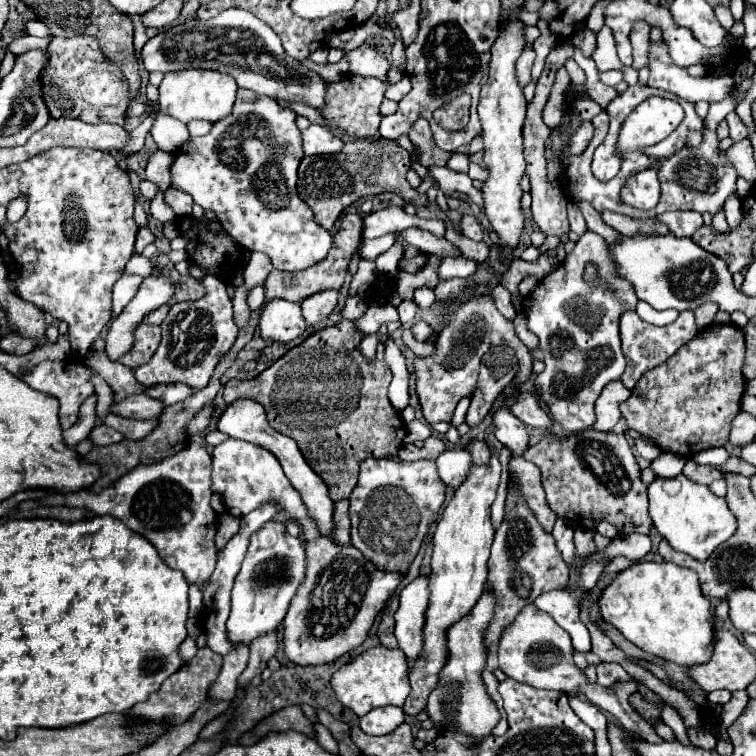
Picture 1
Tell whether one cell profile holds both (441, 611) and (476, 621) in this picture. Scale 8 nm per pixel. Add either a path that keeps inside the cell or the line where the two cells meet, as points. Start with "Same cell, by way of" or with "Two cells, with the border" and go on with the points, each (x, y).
Two cells, with the border (441, 668), (444, 668), (449, 657), (448, 631), (458, 621), (461, 621), (472, 612), (474, 605), (476, 605), (478, 599), (486, 591)

